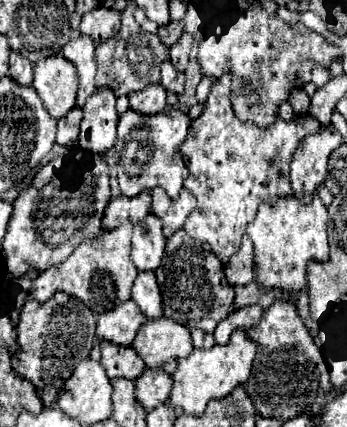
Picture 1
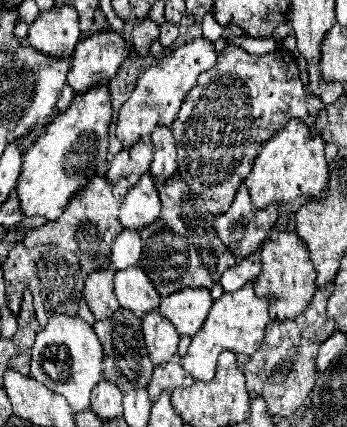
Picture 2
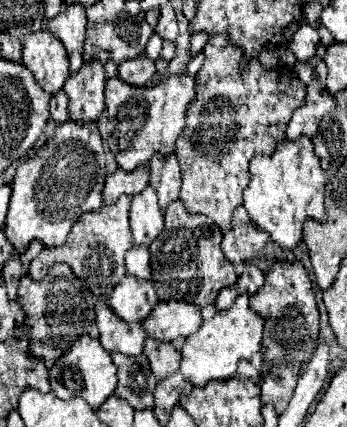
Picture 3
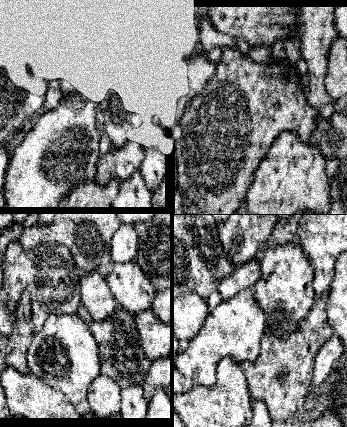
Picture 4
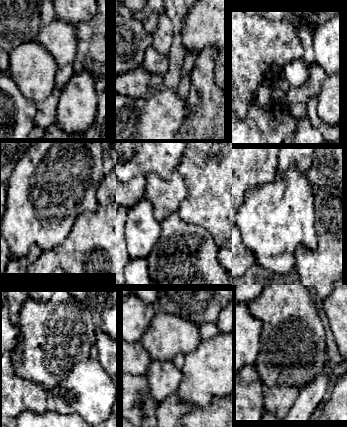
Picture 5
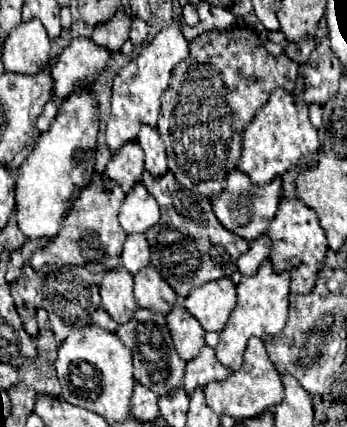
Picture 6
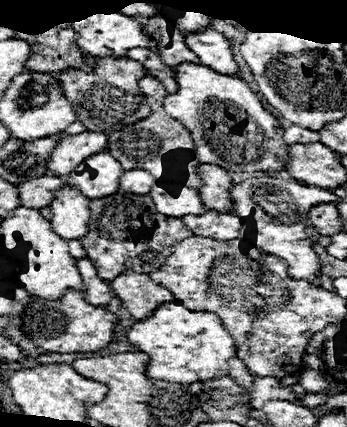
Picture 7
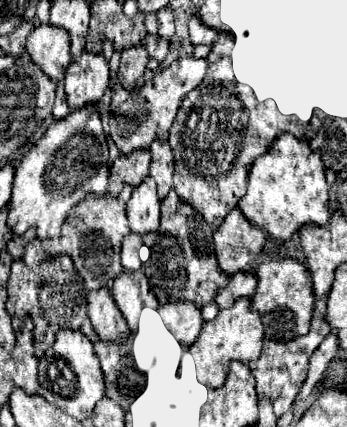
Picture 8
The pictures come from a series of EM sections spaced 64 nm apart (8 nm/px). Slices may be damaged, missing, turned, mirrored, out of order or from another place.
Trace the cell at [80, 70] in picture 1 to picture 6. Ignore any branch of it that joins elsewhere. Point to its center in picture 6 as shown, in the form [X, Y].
[39, 2]

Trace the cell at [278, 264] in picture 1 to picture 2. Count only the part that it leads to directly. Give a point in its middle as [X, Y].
[292, 164]

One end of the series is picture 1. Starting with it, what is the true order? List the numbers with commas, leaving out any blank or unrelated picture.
1, 5, 3, 7, 8, 4, 2, 6

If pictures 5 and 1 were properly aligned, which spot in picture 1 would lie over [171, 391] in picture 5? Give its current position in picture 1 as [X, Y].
[163, 393]

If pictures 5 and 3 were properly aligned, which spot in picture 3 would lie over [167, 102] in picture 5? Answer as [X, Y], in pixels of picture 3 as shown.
[172, 97]

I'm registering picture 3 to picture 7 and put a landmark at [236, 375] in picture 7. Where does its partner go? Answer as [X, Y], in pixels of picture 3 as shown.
[307, 123]

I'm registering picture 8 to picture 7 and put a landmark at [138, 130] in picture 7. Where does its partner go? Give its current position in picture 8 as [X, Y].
[81, 266]

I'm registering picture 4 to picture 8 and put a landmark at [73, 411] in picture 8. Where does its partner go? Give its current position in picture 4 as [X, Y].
[67, 395]

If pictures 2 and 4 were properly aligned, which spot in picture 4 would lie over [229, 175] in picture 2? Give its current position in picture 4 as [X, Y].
[230, 181]

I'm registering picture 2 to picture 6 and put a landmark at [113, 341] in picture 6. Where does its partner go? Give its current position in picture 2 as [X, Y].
[88, 325]

